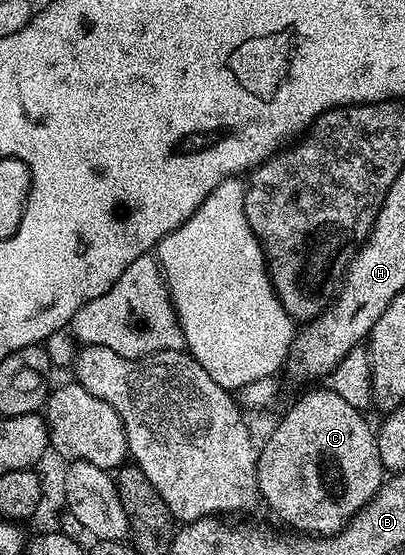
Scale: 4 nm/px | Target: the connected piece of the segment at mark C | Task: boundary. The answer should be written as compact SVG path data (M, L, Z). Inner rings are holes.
M323 385L318 391L307 392L278 421L269 440L260 444L257 457L257 489L260 498L283 522L290 523L297 533L308 533L313 537L334 535L373 500L381 487L383 468L377 436L363 416L360 410L347 404L338 393Z

